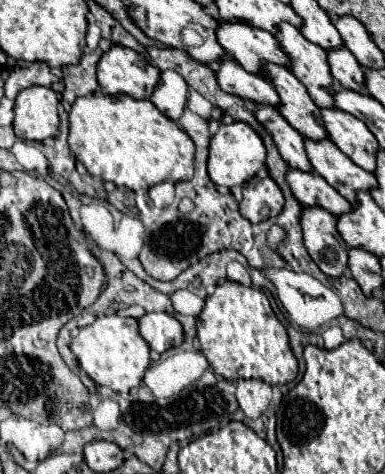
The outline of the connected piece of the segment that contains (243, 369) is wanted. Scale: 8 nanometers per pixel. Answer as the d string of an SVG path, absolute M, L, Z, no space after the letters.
M233 281L221 283L215 293L205 299L205 307L197 317L197 337L201 343L201 351L209 359L209 365L225 379L261 379L269 385L283 385L297 377L297 359L291 351L287 331L275 317L267 295L255 287L245 287Z

